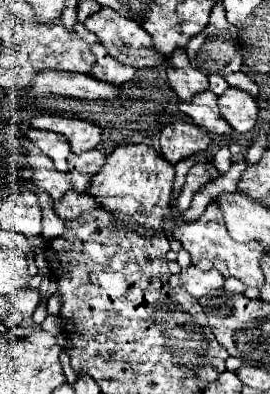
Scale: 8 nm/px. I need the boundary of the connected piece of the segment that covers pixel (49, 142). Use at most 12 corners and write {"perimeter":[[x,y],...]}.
{"perimeter":[[31,129],[27,137],[59,173],[67,173],[71,153],[65,135]]}

